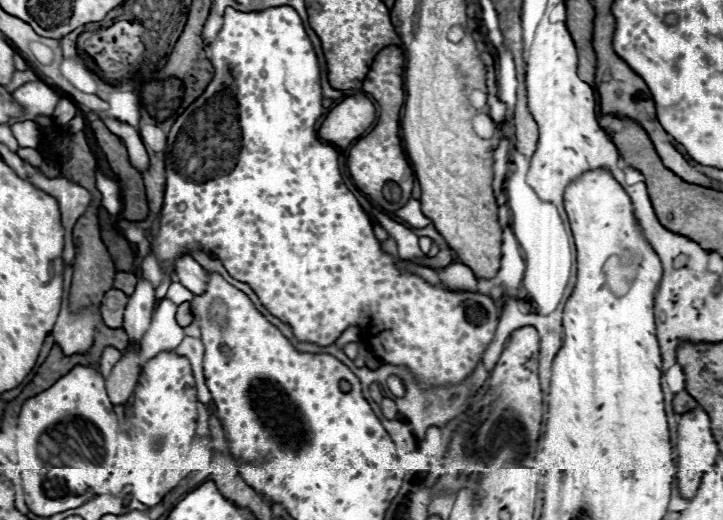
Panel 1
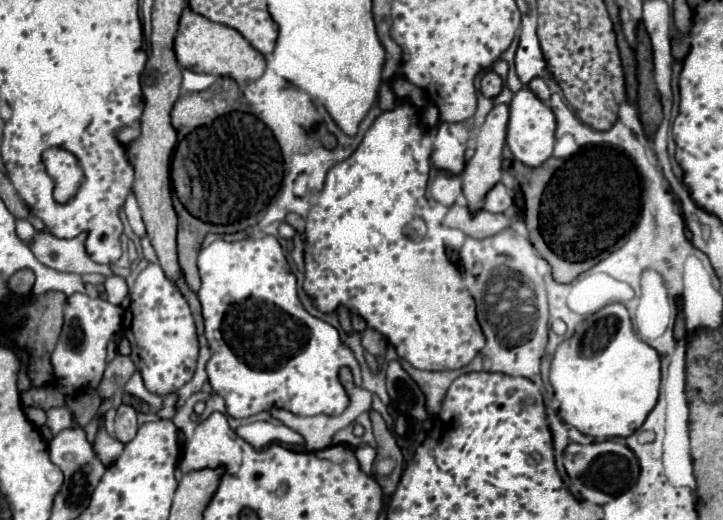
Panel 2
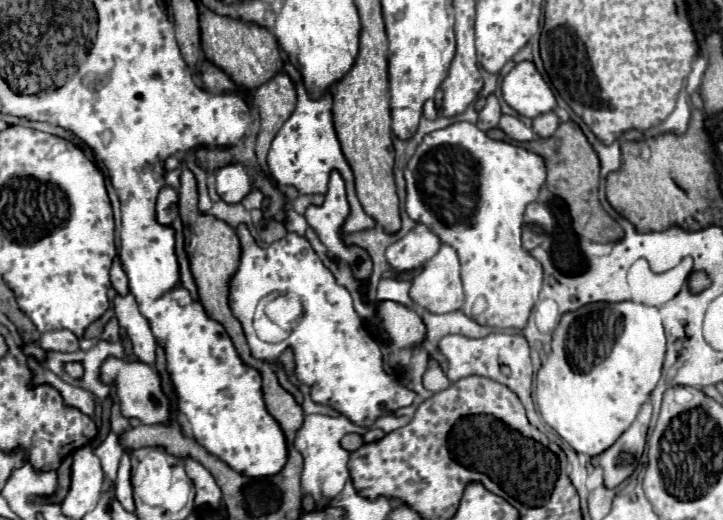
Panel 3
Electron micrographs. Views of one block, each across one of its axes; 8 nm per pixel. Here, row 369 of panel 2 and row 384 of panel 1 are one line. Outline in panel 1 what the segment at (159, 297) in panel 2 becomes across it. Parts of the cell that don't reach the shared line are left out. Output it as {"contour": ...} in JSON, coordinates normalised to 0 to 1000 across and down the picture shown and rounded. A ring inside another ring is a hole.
{"contour":[[[221,677],[196,704],[191,742],[185,750],[185,873],[191,885],[191,904],[185,904],[180,927],[183,954],[196,969],[221,969],[227,950],[260,915],[252,888],[260,877],[263,854],[271,838],[271,777],[271,738],[266,727],[266,704],[257,688],[249,688],[241,677]]]}

